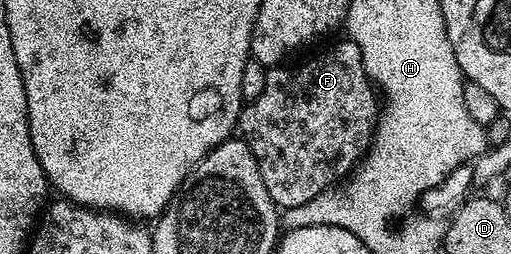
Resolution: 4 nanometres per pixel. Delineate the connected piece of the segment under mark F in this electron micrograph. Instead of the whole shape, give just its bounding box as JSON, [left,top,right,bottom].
[237,37,380,209]

